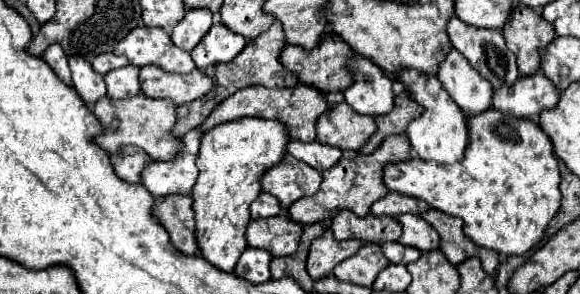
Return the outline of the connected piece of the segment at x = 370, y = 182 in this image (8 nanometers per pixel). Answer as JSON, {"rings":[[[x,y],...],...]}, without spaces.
{"rings":[[[391,135],[387,137],[379,149],[375,149],[371,155],[363,155],[357,153],[355,157],[347,159],[341,157],[341,161],[337,161],[337,165],[333,165],[331,169],[323,171],[323,183],[319,187],[319,191],[313,197],[303,197],[299,201],[295,201],[289,207],[289,217],[293,221],[299,223],[317,223],[317,221],[327,221],[333,219],[341,209],[351,209],[355,215],[365,217],[371,213],[371,205],[375,201],[379,201],[381,197],[387,195],[387,187],[383,183],[383,167],[387,163],[395,163],[395,161],[405,161],[411,159],[411,145],[407,141],[407,135]]]}

